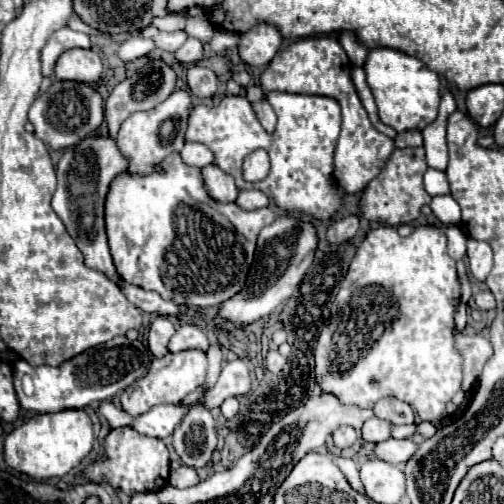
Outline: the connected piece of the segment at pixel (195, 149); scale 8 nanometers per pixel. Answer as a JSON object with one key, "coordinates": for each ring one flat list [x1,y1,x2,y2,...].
{"coordinates":[[186,143,180,155,186,165,194,167,208,167,214,163,214,153,204,143]]}

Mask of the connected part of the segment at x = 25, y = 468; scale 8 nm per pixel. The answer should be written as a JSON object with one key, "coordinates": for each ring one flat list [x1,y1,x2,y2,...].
{"coordinates":[[70,409,58,413,40,413,26,420,4,439,6,463,26,473,32,479,54,479,64,477,78,467,94,447,92,419,84,409]]}

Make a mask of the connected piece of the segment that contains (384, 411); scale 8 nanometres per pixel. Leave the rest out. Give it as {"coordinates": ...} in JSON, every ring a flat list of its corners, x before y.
{"coordinates":[[394,397,380,399,374,405,374,413,376,413,378,419,386,419,394,425,404,425,404,423,414,423,416,421,416,417,412,413,412,407,408,403,402,403,400,399,394,399]]}

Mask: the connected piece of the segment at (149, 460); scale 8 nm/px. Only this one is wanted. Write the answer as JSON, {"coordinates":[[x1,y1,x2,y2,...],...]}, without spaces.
{"coordinates":[[124,427,124,429,110,431,104,441,104,447,106,447,106,459,88,465,84,471,84,475,90,481,110,483,112,487,122,489,126,495,134,495,142,491,158,491,168,483,170,455,166,445,160,439,150,439,138,435,134,429]]}

